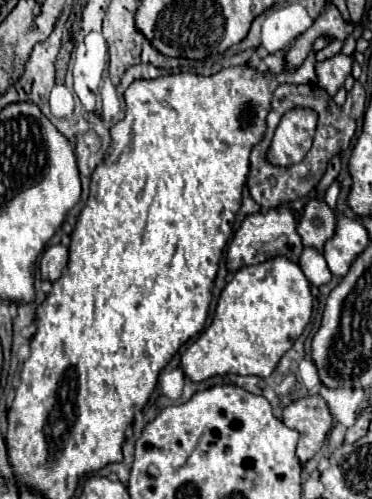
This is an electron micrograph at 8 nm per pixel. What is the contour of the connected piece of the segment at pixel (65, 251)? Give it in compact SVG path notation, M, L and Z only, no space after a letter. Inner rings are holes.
M65 244L49 246L43 252L43 258L41 258L41 264L39 264L43 280L55 282L63 274L63 270L67 266L67 260L69 260L69 248Z

